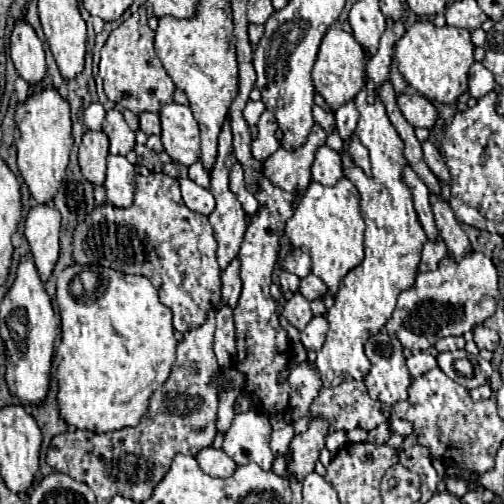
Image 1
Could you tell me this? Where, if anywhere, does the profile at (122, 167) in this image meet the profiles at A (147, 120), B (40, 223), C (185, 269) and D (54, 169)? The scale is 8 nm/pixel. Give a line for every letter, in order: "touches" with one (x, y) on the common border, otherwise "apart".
A: apart
B: apart
C: touches (133, 196)
D: apart

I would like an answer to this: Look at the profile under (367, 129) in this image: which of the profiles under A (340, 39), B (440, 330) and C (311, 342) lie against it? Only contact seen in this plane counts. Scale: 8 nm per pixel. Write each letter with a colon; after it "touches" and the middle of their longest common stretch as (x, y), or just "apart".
A: touches (357, 93)
B: touches (397, 299)
C: touches (327, 331)

